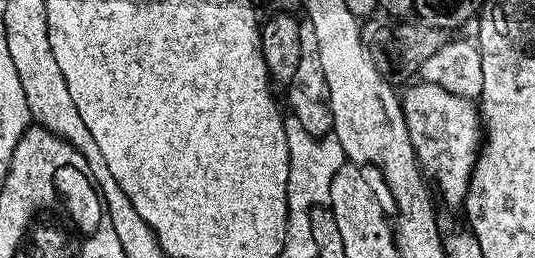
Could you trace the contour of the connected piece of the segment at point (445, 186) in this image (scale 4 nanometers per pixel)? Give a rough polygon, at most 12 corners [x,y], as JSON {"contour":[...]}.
{"contour":[[416,82],[401,96],[426,179],[458,209],[481,147],[470,99]]}

